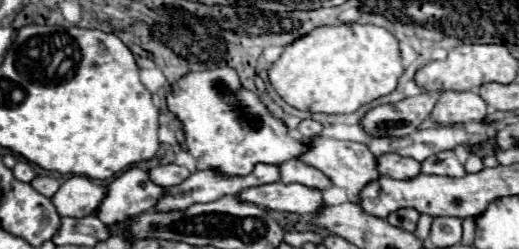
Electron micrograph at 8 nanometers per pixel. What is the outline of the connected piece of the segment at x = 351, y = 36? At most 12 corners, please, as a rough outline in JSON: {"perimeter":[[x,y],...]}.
{"perimeter":[[376,25],[318,27],[268,77],[292,107],[354,113],[404,73]]}

